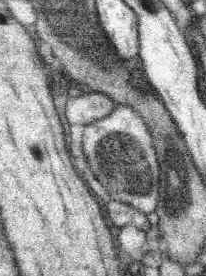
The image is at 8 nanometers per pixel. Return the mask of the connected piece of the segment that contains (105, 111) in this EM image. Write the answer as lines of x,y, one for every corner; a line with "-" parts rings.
95,91
85,92
67,101
65,114
69,123
85,127
107,117
118,104
118,101
110,95

